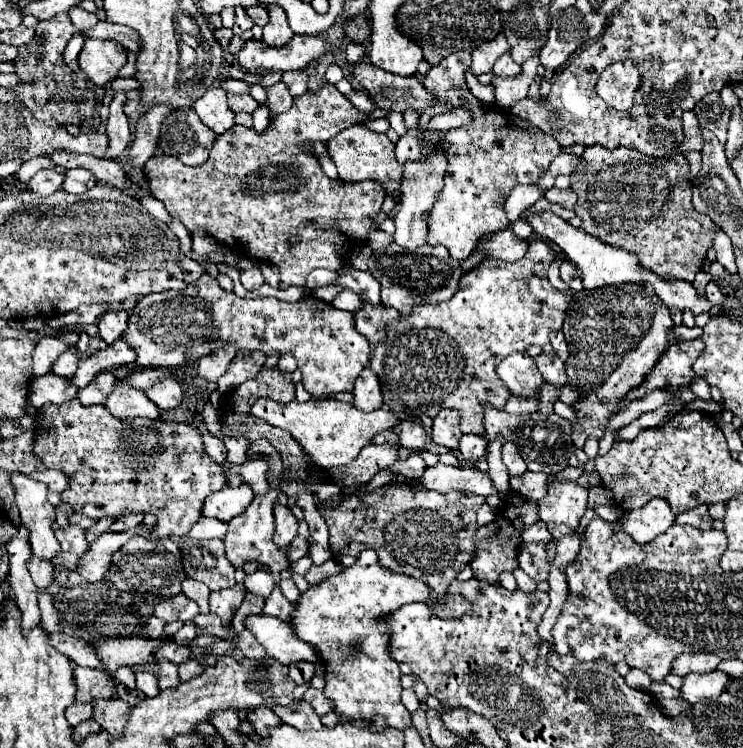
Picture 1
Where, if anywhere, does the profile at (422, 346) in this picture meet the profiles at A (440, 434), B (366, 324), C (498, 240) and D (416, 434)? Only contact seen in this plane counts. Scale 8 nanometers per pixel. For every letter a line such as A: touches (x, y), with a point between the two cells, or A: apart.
A: touches (455, 410)
B: touches (385, 331)
C: touches (509, 261)
D: touches (410, 419)

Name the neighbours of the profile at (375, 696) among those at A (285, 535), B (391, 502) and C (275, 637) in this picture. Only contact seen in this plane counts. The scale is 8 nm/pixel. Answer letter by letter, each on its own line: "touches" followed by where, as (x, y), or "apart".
A: apart
B: touches (396, 571)
C: touches (306, 641)

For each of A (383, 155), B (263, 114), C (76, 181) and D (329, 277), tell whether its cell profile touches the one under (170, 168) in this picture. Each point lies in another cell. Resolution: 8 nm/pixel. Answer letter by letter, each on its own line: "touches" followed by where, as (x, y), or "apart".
A: touches (366, 180)
B: touches (265, 129)
C: apart
D: touches (318, 268)

